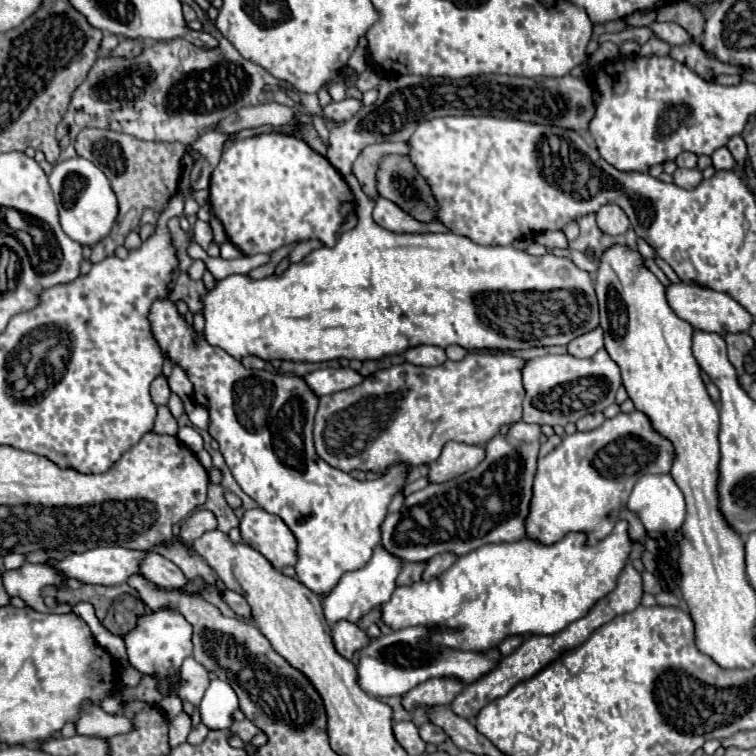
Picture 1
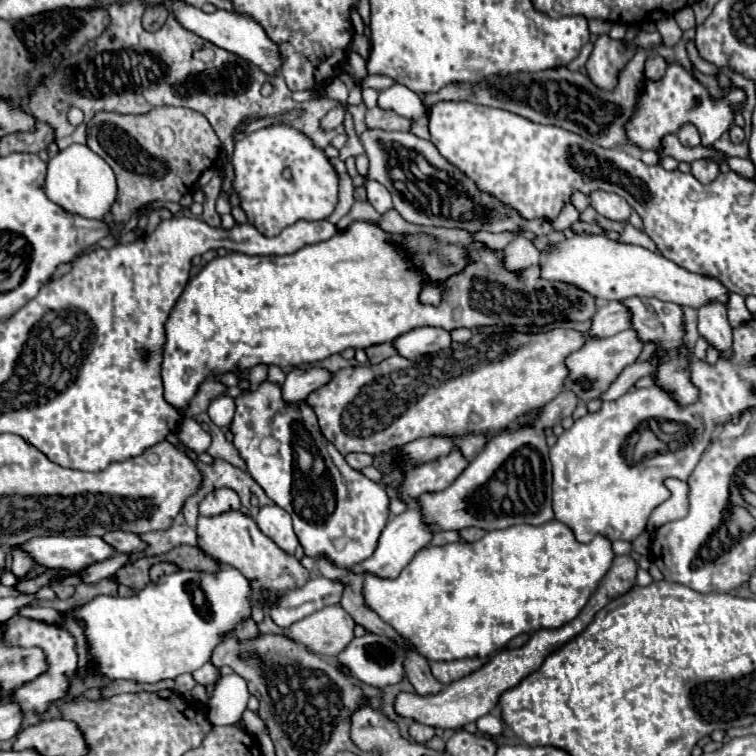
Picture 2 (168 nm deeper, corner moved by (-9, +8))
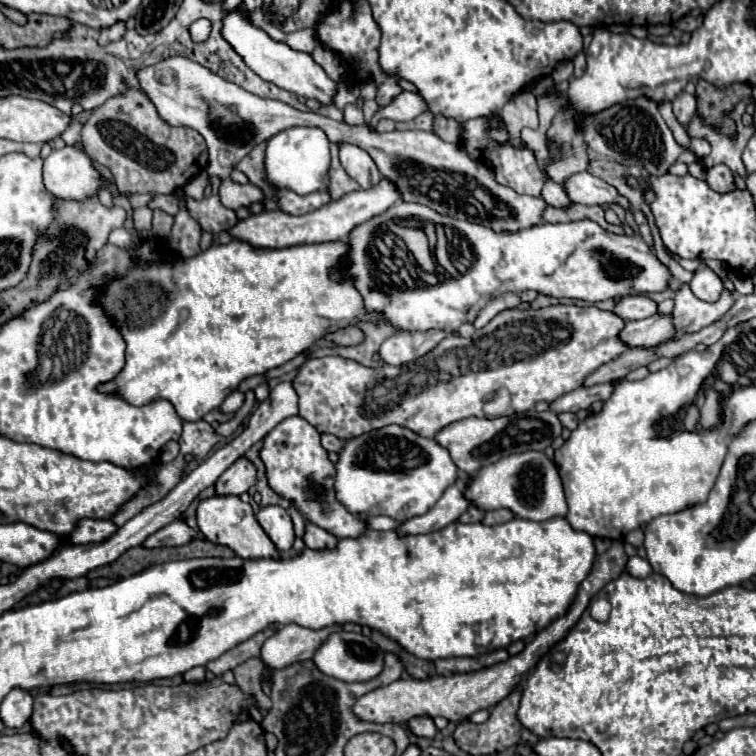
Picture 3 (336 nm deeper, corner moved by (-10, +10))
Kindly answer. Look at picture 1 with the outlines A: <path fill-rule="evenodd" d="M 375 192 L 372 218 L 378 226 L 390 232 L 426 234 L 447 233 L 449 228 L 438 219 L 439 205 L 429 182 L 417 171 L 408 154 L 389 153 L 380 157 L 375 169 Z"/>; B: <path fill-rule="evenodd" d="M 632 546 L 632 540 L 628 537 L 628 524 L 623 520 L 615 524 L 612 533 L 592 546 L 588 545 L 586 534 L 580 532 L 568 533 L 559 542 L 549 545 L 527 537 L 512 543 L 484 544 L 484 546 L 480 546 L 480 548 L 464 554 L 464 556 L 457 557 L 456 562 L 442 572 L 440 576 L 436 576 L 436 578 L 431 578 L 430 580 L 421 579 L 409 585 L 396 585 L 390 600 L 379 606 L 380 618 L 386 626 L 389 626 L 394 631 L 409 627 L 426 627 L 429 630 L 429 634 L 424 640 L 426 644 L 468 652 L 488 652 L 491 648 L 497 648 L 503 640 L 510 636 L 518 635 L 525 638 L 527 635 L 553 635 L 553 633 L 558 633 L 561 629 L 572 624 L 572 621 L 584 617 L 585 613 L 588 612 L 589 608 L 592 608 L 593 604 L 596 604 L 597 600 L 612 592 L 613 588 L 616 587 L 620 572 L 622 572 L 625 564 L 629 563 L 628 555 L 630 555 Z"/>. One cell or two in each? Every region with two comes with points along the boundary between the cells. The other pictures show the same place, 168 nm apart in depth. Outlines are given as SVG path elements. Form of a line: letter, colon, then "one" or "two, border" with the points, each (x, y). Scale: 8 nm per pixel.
A: two, border (378, 197), (389, 199), (419, 221), (438, 221)
B: one

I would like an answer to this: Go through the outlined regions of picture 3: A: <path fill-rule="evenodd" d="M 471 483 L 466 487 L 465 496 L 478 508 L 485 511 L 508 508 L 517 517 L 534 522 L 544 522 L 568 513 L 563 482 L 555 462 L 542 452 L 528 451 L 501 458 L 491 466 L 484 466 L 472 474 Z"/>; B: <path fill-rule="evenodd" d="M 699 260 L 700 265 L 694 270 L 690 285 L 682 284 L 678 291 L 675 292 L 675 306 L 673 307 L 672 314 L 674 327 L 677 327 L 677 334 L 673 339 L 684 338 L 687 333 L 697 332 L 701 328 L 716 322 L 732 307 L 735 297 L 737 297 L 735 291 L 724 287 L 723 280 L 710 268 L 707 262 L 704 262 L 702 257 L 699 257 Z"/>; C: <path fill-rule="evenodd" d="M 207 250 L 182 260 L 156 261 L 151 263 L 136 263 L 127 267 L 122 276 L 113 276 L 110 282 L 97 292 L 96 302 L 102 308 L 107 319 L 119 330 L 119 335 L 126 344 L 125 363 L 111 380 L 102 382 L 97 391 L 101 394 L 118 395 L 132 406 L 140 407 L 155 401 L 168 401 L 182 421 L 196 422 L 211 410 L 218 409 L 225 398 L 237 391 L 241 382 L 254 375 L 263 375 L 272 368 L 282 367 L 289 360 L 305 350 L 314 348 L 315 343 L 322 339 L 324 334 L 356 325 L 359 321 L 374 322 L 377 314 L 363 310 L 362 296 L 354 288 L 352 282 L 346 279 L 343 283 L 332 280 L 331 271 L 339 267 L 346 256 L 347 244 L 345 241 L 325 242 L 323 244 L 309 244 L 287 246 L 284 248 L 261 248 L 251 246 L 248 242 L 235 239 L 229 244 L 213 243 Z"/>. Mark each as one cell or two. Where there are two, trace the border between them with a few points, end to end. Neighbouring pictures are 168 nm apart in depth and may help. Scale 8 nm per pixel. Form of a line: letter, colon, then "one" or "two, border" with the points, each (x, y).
A: one
B: two, border (689, 285), (689, 289), (697, 297), (706, 301), (713, 301), (724, 287)
C: one

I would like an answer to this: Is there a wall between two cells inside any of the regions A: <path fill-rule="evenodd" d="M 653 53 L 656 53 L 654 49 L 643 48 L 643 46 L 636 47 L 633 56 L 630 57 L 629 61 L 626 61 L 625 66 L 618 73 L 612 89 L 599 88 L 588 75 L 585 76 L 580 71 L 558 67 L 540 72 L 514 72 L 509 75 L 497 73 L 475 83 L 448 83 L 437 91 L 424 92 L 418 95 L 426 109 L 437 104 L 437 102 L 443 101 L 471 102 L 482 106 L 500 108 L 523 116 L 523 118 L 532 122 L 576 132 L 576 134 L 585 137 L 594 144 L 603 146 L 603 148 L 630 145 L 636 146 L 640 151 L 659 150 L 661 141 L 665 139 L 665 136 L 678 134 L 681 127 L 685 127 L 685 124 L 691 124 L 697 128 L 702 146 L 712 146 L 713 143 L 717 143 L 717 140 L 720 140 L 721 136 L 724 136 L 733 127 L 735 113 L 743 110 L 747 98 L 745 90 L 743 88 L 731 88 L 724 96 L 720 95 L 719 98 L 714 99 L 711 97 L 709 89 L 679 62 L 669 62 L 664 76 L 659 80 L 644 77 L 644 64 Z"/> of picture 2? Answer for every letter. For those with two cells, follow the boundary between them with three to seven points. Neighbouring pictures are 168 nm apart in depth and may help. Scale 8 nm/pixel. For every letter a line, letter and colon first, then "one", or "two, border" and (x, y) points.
A: two, border (644, 77), (641, 89), (636, 94), (632, 110), (623, 124), (623, 131), (628, 144)

